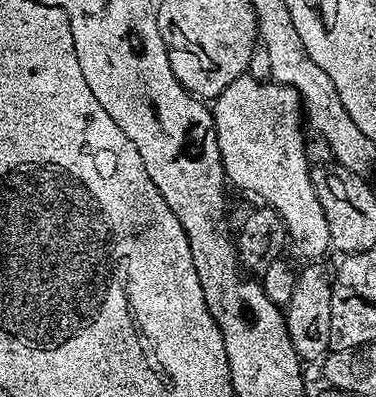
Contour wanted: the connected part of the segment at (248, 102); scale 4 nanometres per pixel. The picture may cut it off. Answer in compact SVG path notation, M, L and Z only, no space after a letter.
M250 73L242 74L237 80L233 80L233 84L229 84L229 88L225 88L225 92L221 92L213 99L217 148L221 152L221 164L223 165L224 172L227 173L227 181L234 189L236 186L237 189L244 190L247 194L256 194L256 196L260 198L258 200L260 203L270 206L272 210L276 210L285 224L290 245L292 247L295 245L296 248L307 257L307 260L322 259L319 257L321 257L326 250L330 251L332 249L331 237L329 236L329 220L325 220L325 212L321 212L321 204L317 200L317 192L313 188L309 163L305 156L305 144L303 143L305 137L305 115L303 113L303 103L299 101L299 94L292 86L286 86L274 80L262 82L259 78L251 77L252 75Z

